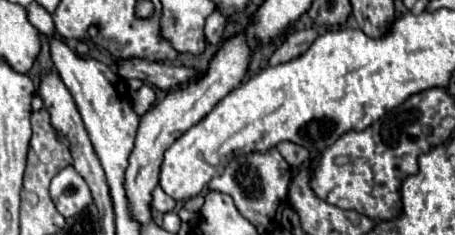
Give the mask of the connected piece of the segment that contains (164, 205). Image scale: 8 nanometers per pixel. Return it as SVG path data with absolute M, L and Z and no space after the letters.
M160 187L154 189L154 193L152 193L152 207L154 207L154 209L158 209L160 213L168 213L168 211L174 209L174 205L176 205L174 199L168 197Z

